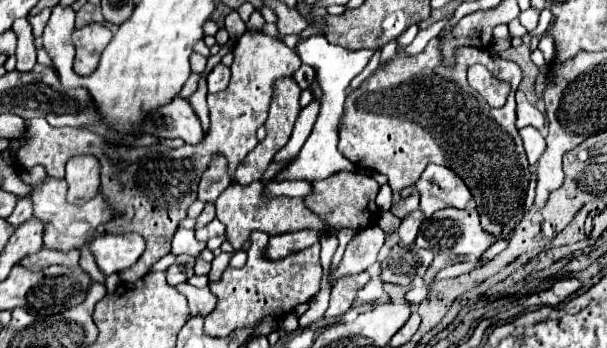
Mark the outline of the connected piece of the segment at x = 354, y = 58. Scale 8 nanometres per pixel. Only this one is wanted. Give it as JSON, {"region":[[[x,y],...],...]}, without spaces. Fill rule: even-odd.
{"region":[[[310,36],[308,40],[298,42],[296,52],[300,54],[304,64],[310,64],[318,72],[323,96],[320,112],[310,138],[306,140],[306,144],[300,150],[300,154],[296,156],[296,160],[286,170],[282,170],[276,176],[276,180],[298,180],[298,178],[322,180],[322,178],[328,178],[330,174],[340,172],[340,170],[356,170],[356,166],[352,162],[348,162],[336,148],[336,144],[338,144],[338,124],[342,108],[344,108],[344,100],[346,100],[346,88],[350,86],[352,78],[366,68],[372,54],[376,52],[376,48],[372,48],[372,50],[364,48],[364,50],[352,52],[352,50],[346,50],[346,48],[340,48],[340,46],[332,46],[324,36]]]}

